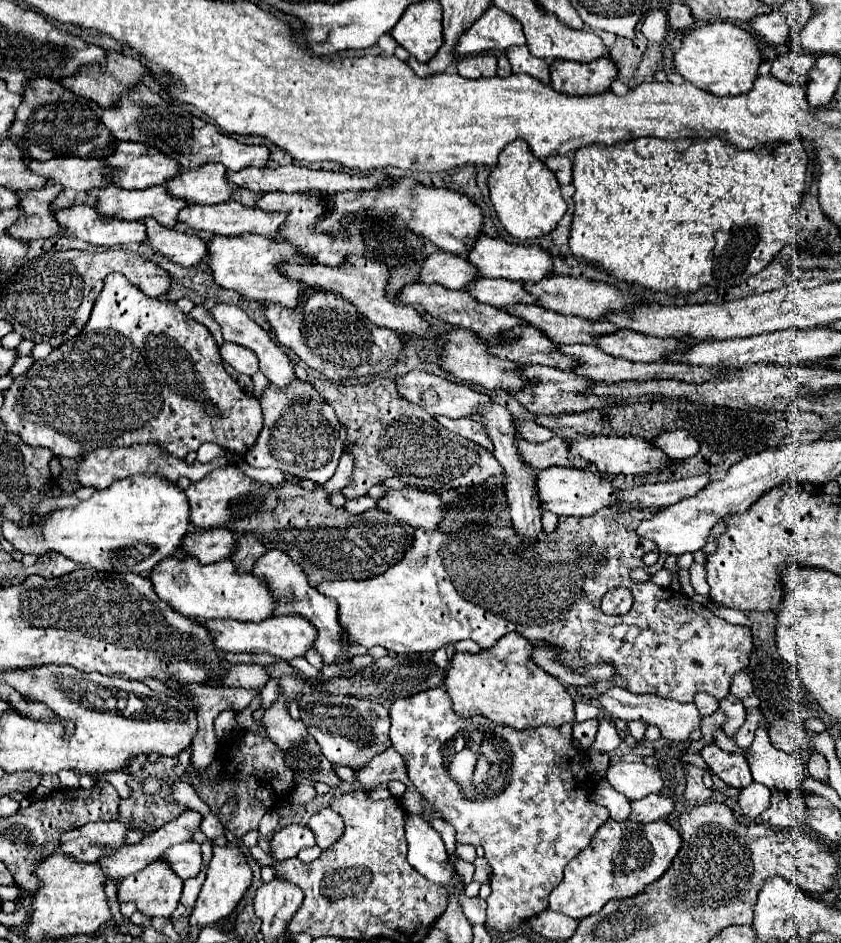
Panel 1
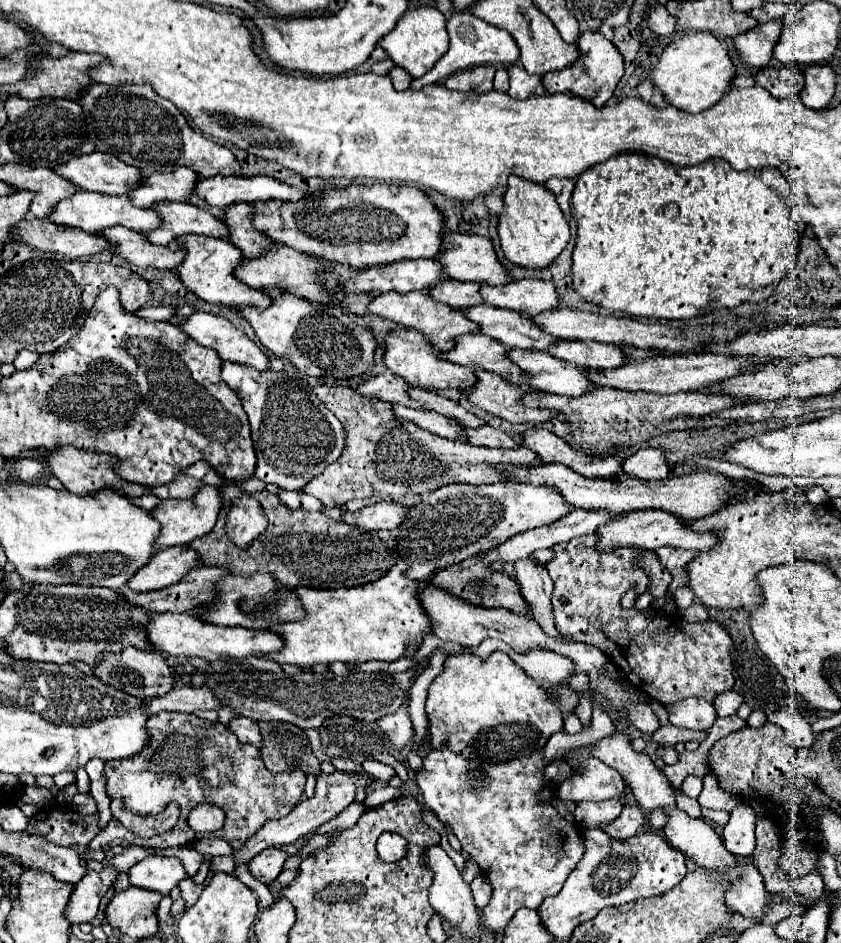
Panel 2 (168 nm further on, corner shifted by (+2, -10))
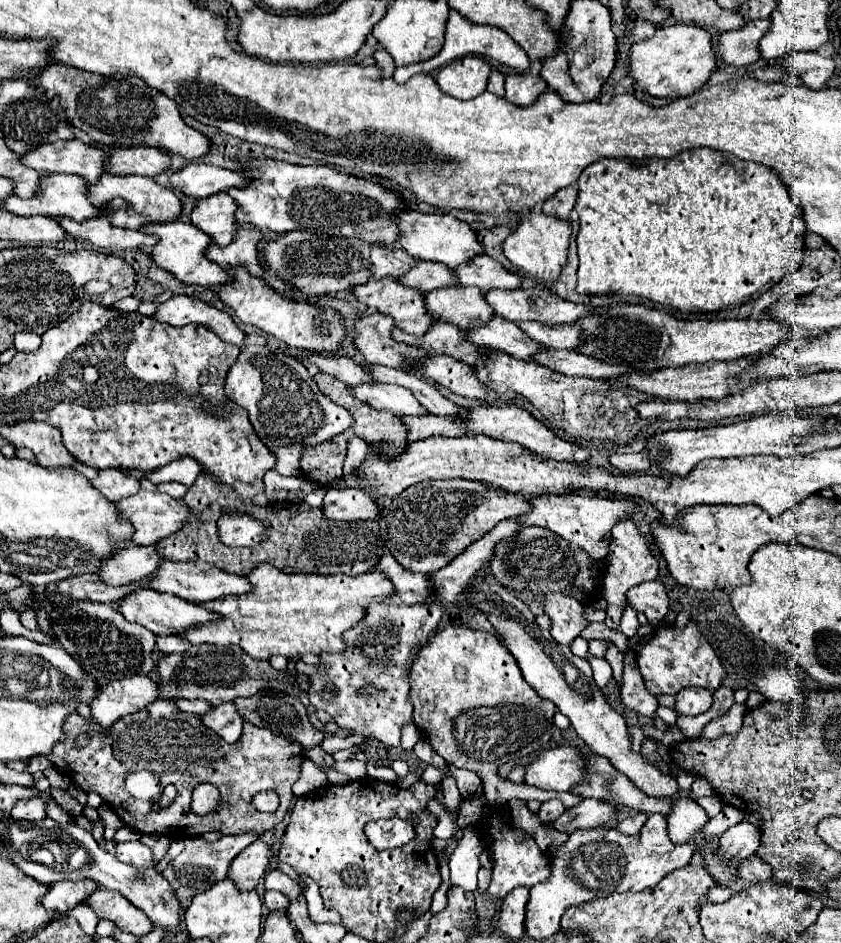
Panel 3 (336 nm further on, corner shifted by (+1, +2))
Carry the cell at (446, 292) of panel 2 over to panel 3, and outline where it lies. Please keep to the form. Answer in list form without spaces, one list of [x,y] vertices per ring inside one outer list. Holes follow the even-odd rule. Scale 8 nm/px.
[[[417,261],[405,275],[397,279],[405,287],[413,287],[423,293],[439,289],[439,287],[457,285],[457,281],[453,279],[453,271],[445,267],[443,263],[433,263],[433,261]]]

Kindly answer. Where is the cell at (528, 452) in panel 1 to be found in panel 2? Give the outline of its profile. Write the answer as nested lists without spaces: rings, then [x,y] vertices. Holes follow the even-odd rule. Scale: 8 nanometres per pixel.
[[[314,385],[314,393],[346,427],[346,447],[340,459],[328,465],[322,475],[304,487],[304,493],[318,497],[328,509],[340,509],[352,499],[364,499],[370,495],[394,499],[404,493],[430,493],[450,483],[506,483],[510,479],[502,471],[496,471],[496,465],[534,467],[536,463],[542,463],[540,457],[528,447],[490,449],[442,439],[416,427],[412,421],[392,415],[394,411],[390,403],[364,397],[356,389]]]

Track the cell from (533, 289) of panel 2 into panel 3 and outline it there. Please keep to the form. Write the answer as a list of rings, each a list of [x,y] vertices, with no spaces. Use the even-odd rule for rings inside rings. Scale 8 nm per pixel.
[[[477,255],[467,263],[461,263],[453,269],[457,283],[461,287],[479,287],[483,293],[491,289],[517,289],[521,279],[515,273],[509,273],[499,261],[491,259],[489,255]]]

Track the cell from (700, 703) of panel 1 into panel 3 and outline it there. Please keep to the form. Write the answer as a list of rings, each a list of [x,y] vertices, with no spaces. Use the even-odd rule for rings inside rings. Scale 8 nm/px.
[[[685,689],[685,691],[679,691],[677,693],[677,713],[679,715],[701,715],[705,713],[711,703],[713,703],[713,697],[711,697],[711,691],[709,689]]]

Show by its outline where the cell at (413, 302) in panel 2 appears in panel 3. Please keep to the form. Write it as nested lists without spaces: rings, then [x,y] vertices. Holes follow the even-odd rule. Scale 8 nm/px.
[[[391,277],[369,279],[367,283],[353,287],[353,295],[359,303],[393,317],[399,329],[415,337],[425,335],[429,323],[435,321],[423,309],[423,293],[411,287],[403,287],[399,281]]]

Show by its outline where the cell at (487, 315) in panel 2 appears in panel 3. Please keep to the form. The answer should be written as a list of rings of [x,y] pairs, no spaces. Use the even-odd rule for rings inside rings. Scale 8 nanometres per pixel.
[[[441,287],[423,295],[425,309],[437,321],[453,323],[459,329],[479,327],[493,315],[485,295],[477,287]]]

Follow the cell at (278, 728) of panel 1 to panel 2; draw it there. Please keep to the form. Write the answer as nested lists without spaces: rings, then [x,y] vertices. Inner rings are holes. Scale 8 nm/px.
[[[238,717],[238,719],[234,719],[234,721],[228,725],[228,729],[234,731],[234,735],[240,739],[240,743],[250,743],[250,745],[262,749],[264,739],[262,739],[260,729],[258,729],[258,723],[256,723],[254,719]]]

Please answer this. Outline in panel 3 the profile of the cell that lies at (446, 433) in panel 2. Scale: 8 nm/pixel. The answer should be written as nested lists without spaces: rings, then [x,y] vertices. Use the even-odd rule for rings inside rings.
[[[361,383],[355,387],[349,387],[353,397],[361,403],[371,405],[373,409],[391,411],[397,417],[403,415],[425,415],[425,407],[413,399],[411,391],[405,391],[395,385],[383,385],[383,383]]]

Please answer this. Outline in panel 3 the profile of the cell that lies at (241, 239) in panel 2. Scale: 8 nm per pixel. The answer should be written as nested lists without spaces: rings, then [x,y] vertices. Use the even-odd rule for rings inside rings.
[[[217,193],[213,197],[203,197],[197,201],[191,213],[191,223],[211,237],[217,245],[227,245],[235,231],[235,203],[227,193]]]

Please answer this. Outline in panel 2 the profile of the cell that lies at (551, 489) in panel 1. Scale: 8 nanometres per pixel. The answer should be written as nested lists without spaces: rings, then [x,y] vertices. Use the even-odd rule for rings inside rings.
[[[514,481],[480,487],[448,485],[420,495],[420,503],[408,511],[404,527],[392,531],[392,535],[396,537],[400,557],[412,563],[408,575],[412,579],[428,579],[432,571],[498,547],[522,531],[556,523],[568,511],[572,507],[556,487]]]

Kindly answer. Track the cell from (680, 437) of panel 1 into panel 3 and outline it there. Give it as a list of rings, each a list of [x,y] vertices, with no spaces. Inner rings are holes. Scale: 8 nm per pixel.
[[[645,451],[631,455],[609,455],[609,465],[615,469],[615,473],[621,475],[641,475],[651,467],[649,459],[645,459]]]

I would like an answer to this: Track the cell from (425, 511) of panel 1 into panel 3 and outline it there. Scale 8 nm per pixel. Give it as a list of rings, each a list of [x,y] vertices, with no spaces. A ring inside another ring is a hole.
[[[329,489],[323,499],[323,515],[331,521],[359,521],[375,519],[377,505],[371,497],[361,493],[361,489]]]

